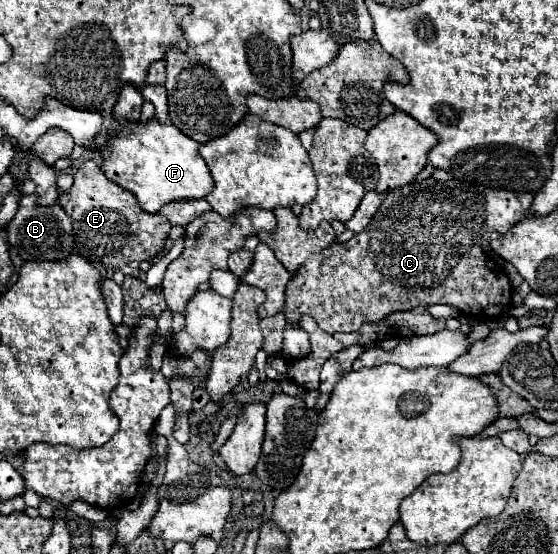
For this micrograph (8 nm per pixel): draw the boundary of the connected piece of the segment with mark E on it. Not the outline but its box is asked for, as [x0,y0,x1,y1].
[59,160,171,276]

